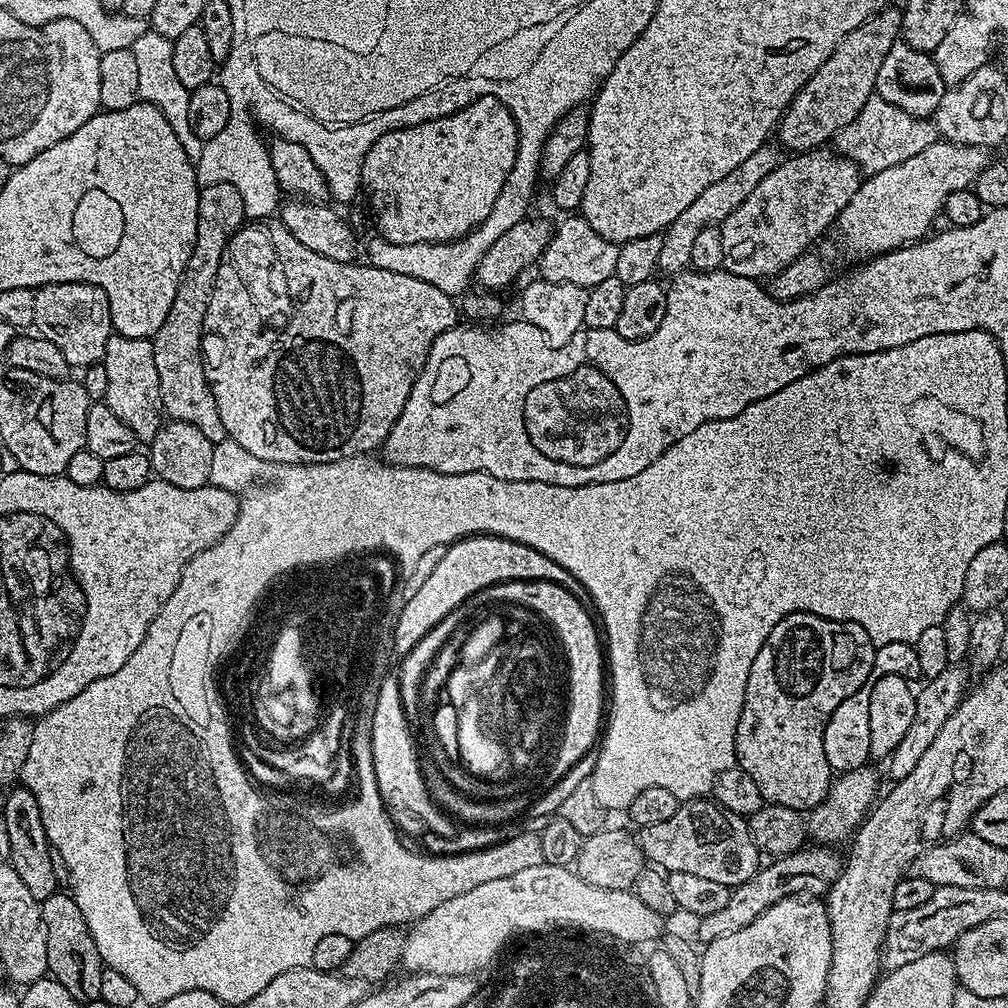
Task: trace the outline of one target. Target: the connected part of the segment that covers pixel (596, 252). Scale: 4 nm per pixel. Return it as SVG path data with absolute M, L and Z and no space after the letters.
M568 214L563 217L560 225L555 225L549 244L538 261L539 279L546 282L562 282L570 286L593 288L605 278L616 275L618 266L618 245L602 238L590 222L586 222L583 214Z

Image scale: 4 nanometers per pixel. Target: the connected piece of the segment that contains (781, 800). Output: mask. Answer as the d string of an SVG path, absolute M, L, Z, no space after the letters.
M809 612L790 614L770 630L770 638L758 650L754 666L750 666L744 709L736 731L736 763L754 778L767 803L814 810L828 797L834 770L826 762L824 726L850 694L869 683L868 675L873 675L876 667L876 650L870 634L862 626L849 620L828 620Z

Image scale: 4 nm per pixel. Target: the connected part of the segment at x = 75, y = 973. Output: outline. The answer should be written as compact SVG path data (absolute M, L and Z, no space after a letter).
M57 890L50 898L43 900L40 913L46 930L46 962L51 979L66 986L66 990L75 1000L87 1002L100 999L102 974L106 965L98 954L98 946L94 946L94 938L90 938L90 926L86 926L86 918L82 918L82 910L78 910L78 902L67 891Z

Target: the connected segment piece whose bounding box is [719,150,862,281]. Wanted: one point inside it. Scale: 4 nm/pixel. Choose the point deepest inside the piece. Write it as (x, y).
(802, 197)

